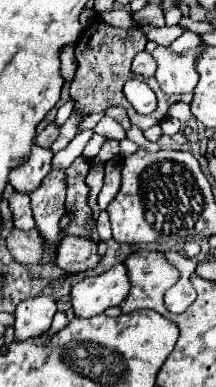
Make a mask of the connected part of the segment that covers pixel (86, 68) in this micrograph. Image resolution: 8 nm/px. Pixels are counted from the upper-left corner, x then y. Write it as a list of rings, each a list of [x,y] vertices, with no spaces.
[[[95,17],[91,21],[91,25],[83,31],[81,35],[81,41],[77,41],[75,45],[75,57],[77,57],[77,75],[71,83],[71,97],[75,99],[75,109],[83,111],[83,113],[103,113],[105,109],[113,107],[113,105],[119,105],[119,107],[125,107],[129,117],[131,117],[131,123],[137,125],[139,129],[149,129],[151,125],[159,123],[165,113],[167,113],[167,107],[175,101],[185,101],[185,103],[191,103],[193,95],[167,95],[159,89],[157,81],[151,77],[151,79],[145,79],[145,83],[155,91],[157,95],[157,109],[149,115],[141,115],[135,111],[135,107],[127,101],[125,93],[123,93],[123,87],[129,79],[137,77],[131,73],[131,59],[139,53],[139,51],[145,51],[145,43],[147,43],[147,37],[139,31],[139,29],[117,29],[117,27],[111,27],[107,23],[103,23],[99,17]]]

